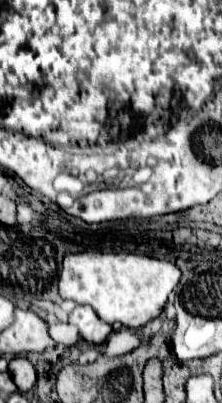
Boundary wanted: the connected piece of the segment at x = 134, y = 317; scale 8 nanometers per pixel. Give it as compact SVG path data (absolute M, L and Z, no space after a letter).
M80 252L66 254L58 280L60 296L76 304L88 304L96 314L108 322L120 322L126 328L140 328L160 316L166 306L168 294L180 282L180 268L168 260L158 260L140 254L100 254Z

